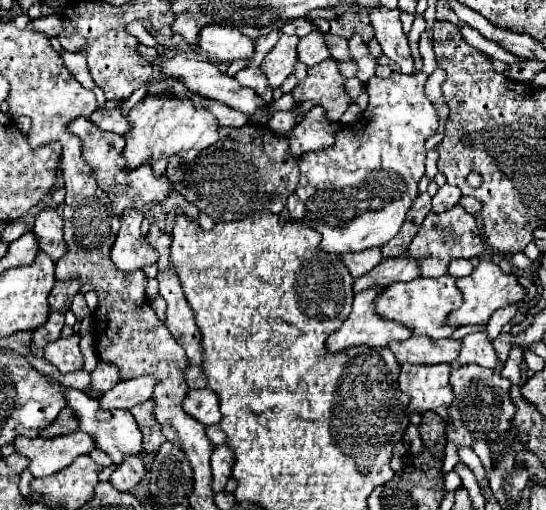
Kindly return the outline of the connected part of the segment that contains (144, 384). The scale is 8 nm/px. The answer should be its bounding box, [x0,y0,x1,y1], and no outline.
[101,377,159,409]

